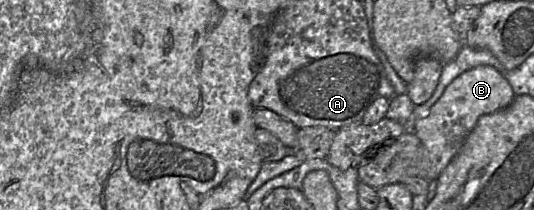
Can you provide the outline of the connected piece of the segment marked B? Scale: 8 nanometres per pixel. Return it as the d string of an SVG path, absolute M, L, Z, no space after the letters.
M491 65L473 68L452 81L430 113L412 126L412 131L422 142L429 157L428 181L437 180L482 115L507 108L515 96L504 71Z

